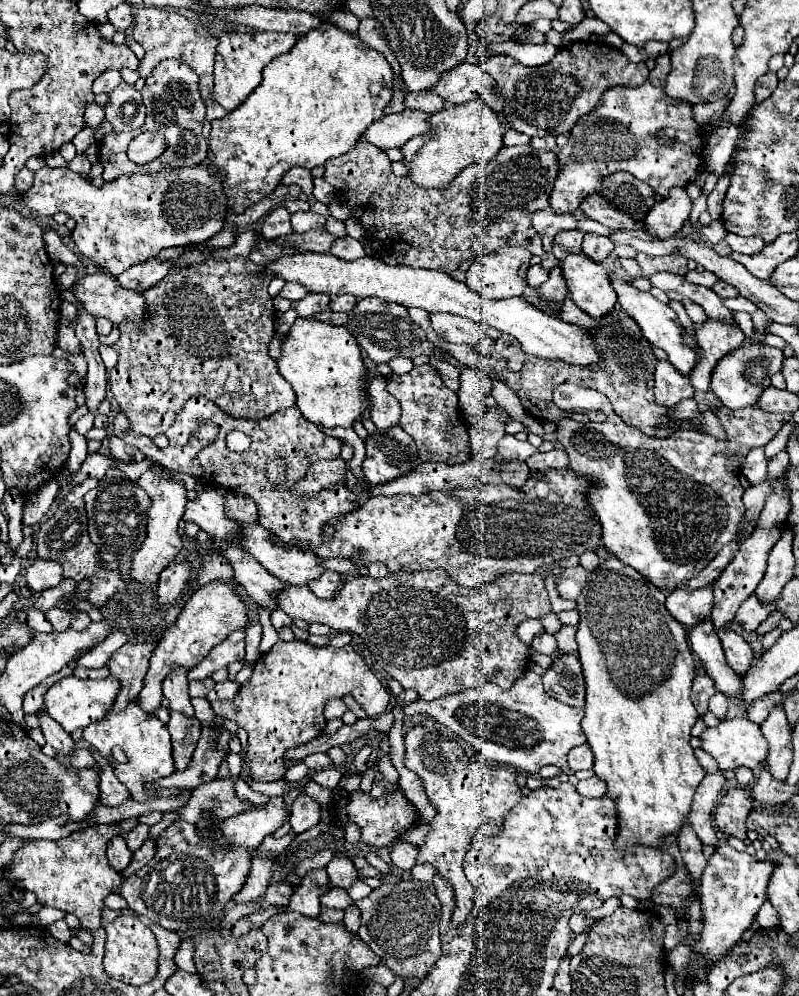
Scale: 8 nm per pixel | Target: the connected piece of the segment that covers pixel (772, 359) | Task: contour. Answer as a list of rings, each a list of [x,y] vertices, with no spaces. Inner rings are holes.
[[[743,344],[737,352],[725,356],[719,366],[713,370],[713,378],[711,378],[711,392],[731,410],[739,410],[739,408],[747,408],[747,406],[755,406],[757,398],[761,396],[761,392],[771,384],[771,376],[775,372],[781,372],[783,366],[783,352],[779,348],[771,348],[767,344],[761,346],[753,346],[753,344]]]

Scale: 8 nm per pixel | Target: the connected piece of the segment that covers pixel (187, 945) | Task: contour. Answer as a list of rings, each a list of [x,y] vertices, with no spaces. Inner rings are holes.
[[[185,936],[173,956],[173,962],[177,968],[185,968],[187,972],[197,972],[195,968],[195,960],[193,960],[193,952],[195,952],[195,944],[191,940],[191,936]]]

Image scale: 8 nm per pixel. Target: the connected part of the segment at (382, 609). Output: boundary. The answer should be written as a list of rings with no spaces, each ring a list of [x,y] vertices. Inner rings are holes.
[[[443,568],[425,572],[393,572],[385,578],[355,574],[345,580],[341,592],[331,600],[321,600],[311,594],[307,586],[289,586],[279,592],[271,592],[277,608],[293,620],[305,620],[307,624],[319,622],[333,630],[357,632],[367,648],[373,652],[379,666],[395,678],[403,688],[419,692],[423,700],[443,698],[447,694],[465,692],[487,680],[509,688],[521,672],[529,666],[529,646],[517,636],[515,628],[523,618],[543,618],[551,612],[551,602],[543,584],[545,572],[533,574],[503,574],[491,584],[479,588],[459,586]]]

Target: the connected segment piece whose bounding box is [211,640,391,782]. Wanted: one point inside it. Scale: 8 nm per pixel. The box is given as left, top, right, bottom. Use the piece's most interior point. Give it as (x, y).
(281, 707)

